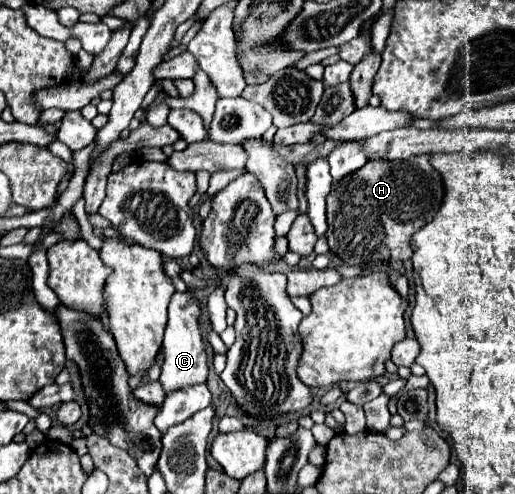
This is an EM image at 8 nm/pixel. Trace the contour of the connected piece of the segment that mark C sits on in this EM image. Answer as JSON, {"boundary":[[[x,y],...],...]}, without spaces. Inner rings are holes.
{"boundary":[[[190,291],[174,293],[168,307],[168,327],[164,335],[164,363],[160,375],[160,383],[164,385],[166,393],[208,379],[206,341],[200,331],[198,319],[200,319],[200,301]]]}

